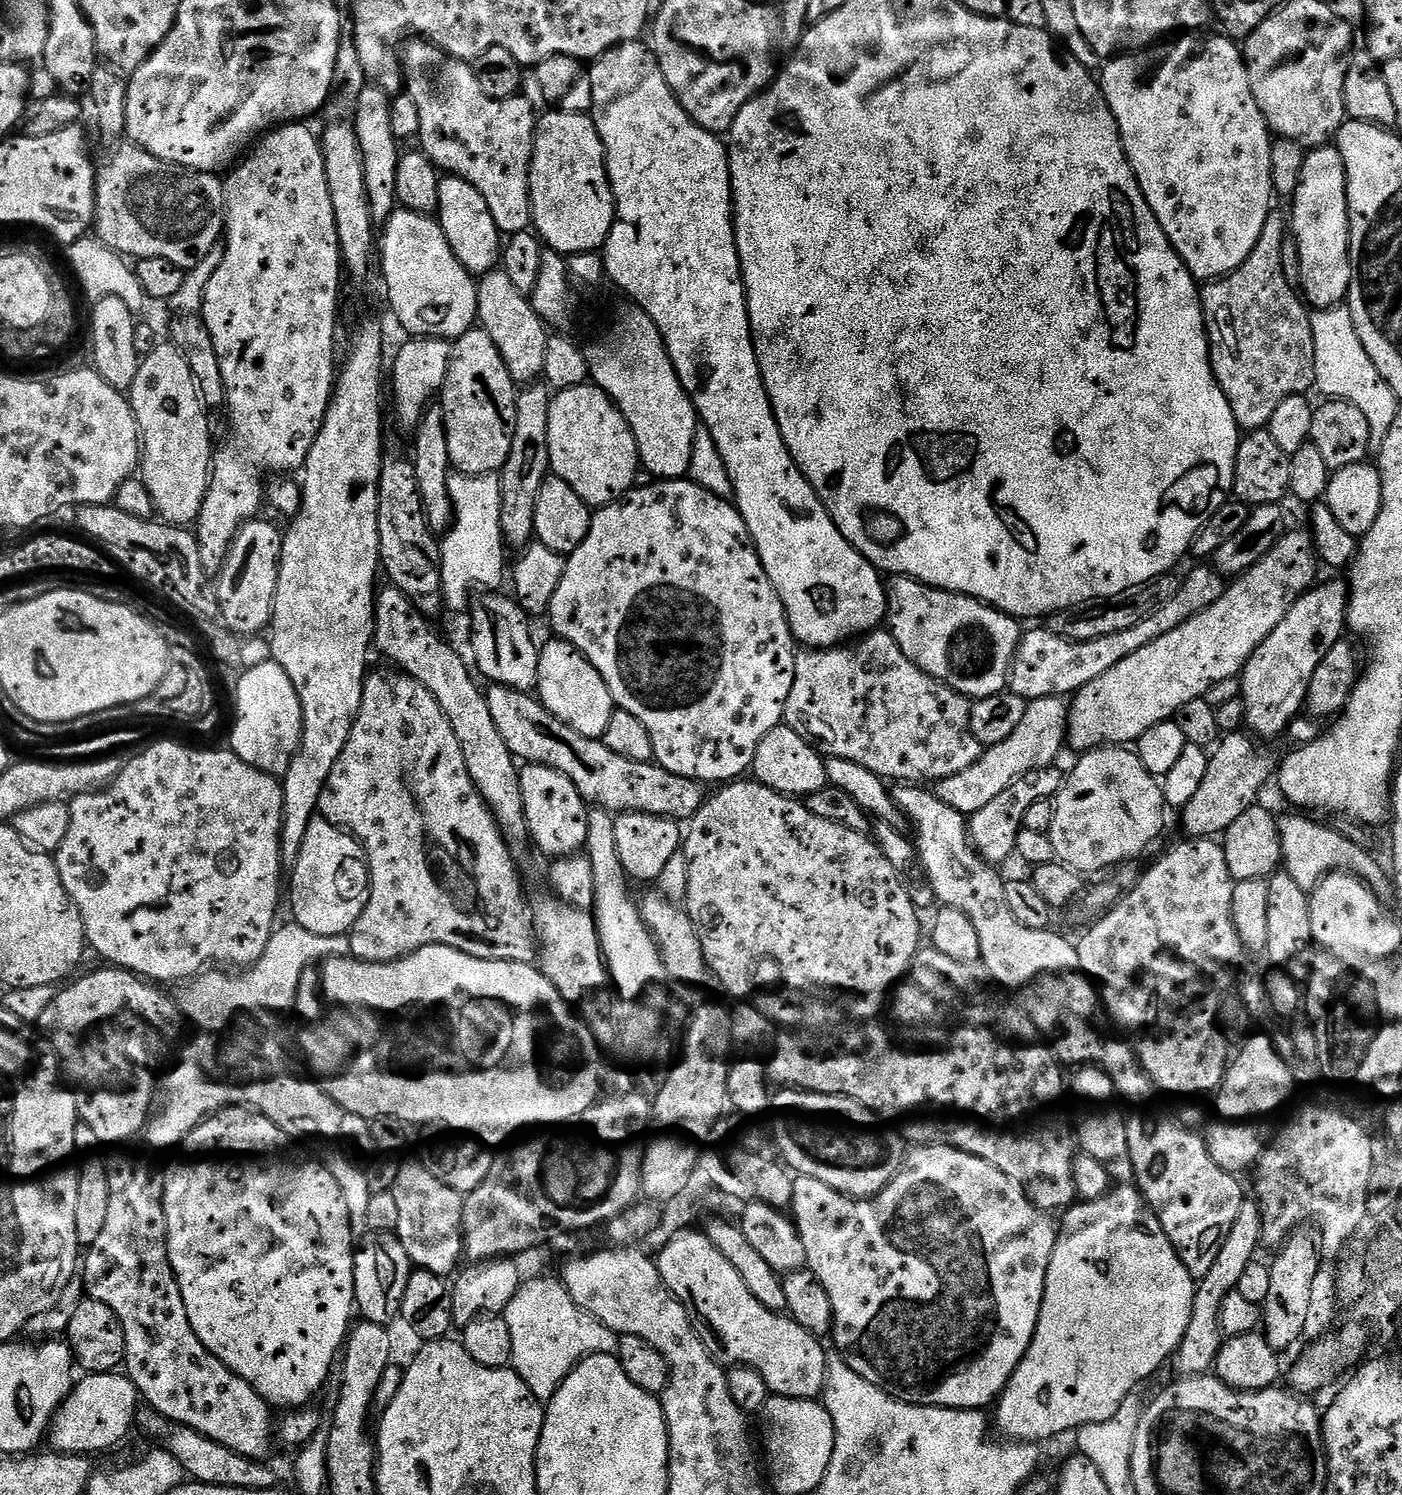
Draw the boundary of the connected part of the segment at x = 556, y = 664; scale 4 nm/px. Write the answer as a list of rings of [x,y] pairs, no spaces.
[[[552,638],[548,645],[540,648],[538,682],[534,692],[550,715],[578,730],[578,734],[603,737],[606,722],[610,722],[614,711],[612,695],[602,674],[598,674],[592,663],[570,642]]]

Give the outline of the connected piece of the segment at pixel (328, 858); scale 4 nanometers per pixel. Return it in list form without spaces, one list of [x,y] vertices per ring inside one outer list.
[[[317,814],[306,829],[302,850],[298,850],[290,876],[292,889],[289,892],[287,889],[286,900],[292,903],[291,919],[295,923],[310,930],[310,934],[343,936],[351,933],[368,901],[370,883],[364,847],[351,832]]]

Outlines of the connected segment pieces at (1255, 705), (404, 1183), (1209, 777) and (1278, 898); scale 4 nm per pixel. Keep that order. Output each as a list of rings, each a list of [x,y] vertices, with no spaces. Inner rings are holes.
[[[1347,579],[1317,583],[1296,598],[1286,618],[1274,626],[1262,646],[1258,646],[1246,662],[1239,677],[1239,699],[1244,702],[1244,723],[1249,729],[1253,728],[1251,731],[1257,737],[1285,733],[1292,721],[1301,715],[1308,698],[1310,678],[1314,678],[1318,662],[1322,662],[1330,646],[1345,635],[1349,599],[1350,584]]]
[[[419,1162],[401,1163],[398,1182],[394,1182],[391,1192],[398,1205],[398,1226],[394,1235],[402,1242],[413,1265],[436,1276],[451,1277],[461,1267],[460,1260],[464,1256],[464,1196],[450,1190],[446,1182],[438,1182],[438,1178],[434,1178],[434,1174]]]
[[[1243,731],[1229,732],[1211,749],[1208,765],[1206,766],[1206,778],[1202,778],[1202,787],[1186,802],[1184,808],[1179,809],[1180,824],[1184,827],[1183,835],[1188,838],[1216,838],[1230,826],[1234,826],[1234,821],[1242,814],[1246,814],[1248,808],[1257,803],[1260,791],[1264,788],[1264,783],[1268,779],[1273,779],[1274,769],[1277,767],[1277,757],[1272,757],[1264,748],[1259,748],[1255,744],[1257,741],[1251,735],[1244,736]]]
[[[1277,870],[1268,877],[1269,912],[1268,912],[1268,947],[1266,955],[1276,963],[1275,967],[1285,972],[1297,982],[1307,981],[1312,974],[1314,945],[1310,926],[1310,896],[1290,878],[1290,874]]]

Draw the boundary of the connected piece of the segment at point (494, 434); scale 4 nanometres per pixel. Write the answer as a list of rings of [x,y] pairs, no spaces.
[[[473,326],[466,334],[462,334],[452,344],[452,353],[450,354],[450,370],[446,370],[446,382],[444,388],[440,391],[438,397],[439,407],[444,410],[444,421],[446,422],[446,447],[450,450],[450,462],[452,468],[457,473],[466,476],[485,476],[491,472],[499,473],[504,467],[506,458],[510,454],[510,446],[514,446],[514,426],[516,425],[516,397],[518,395],[518,385],[512,379],[510,370],[506,370],[506,362],[502,358],[502,354],[498,350],[498,346],[494,346],[494,338],[490,338],[490,334],[486,334],[486,330],[479,326]]]

